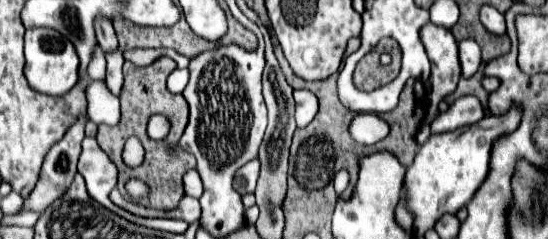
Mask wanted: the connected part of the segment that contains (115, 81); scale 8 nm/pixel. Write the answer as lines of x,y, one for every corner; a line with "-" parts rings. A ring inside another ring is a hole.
116,51
114,55
108,53
108,55
106,55
106,61
108,61
106,85
108,85
110,93
118,97
118,95
120,95
120,89
122,89
122,63
124,63
122,51

